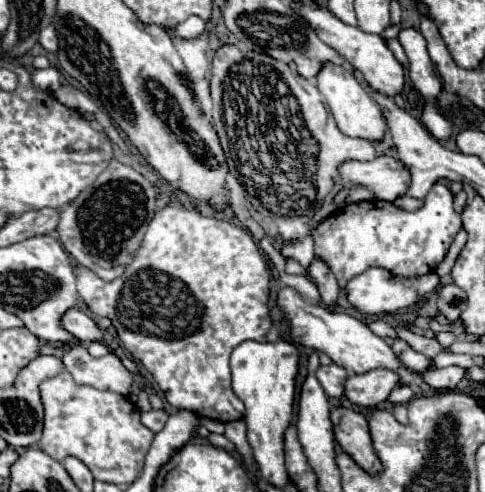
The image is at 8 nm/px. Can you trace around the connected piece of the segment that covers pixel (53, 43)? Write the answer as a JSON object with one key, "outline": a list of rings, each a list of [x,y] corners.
{"outline":[[[48,26],[40,32],[40,44],[44,50],[48,52],[56,52],[58,50],[58,38],[56,38],[56,30],[54,26]]]}

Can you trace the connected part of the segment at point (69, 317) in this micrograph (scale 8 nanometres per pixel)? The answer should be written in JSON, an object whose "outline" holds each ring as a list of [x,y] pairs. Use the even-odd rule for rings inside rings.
{"outline":[[[70,308],[68,312],[64,312],[62,328],[68,330],[78,342],[102,340],[102,332],[96,328],[96,322],[88,314],[84,314],[82,310],[76,310],[76,308]]]}

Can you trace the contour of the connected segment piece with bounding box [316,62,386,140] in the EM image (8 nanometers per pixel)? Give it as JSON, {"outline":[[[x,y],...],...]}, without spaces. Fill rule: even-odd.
{"outline":[[[324,62],[318,76],[316,76],[316,86],[318,86],[320,94],[324,96],[326,104],[330,106],[338,128],[346,136],[366,138],[366,140],[382,140],[382,136],[386,132],[386,120],[382,116],[382,110],[348,68],[340,66],[340,64]]]}

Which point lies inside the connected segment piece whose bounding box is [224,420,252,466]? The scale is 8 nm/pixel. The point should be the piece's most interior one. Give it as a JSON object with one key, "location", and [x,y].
{"location":[235,432]}

